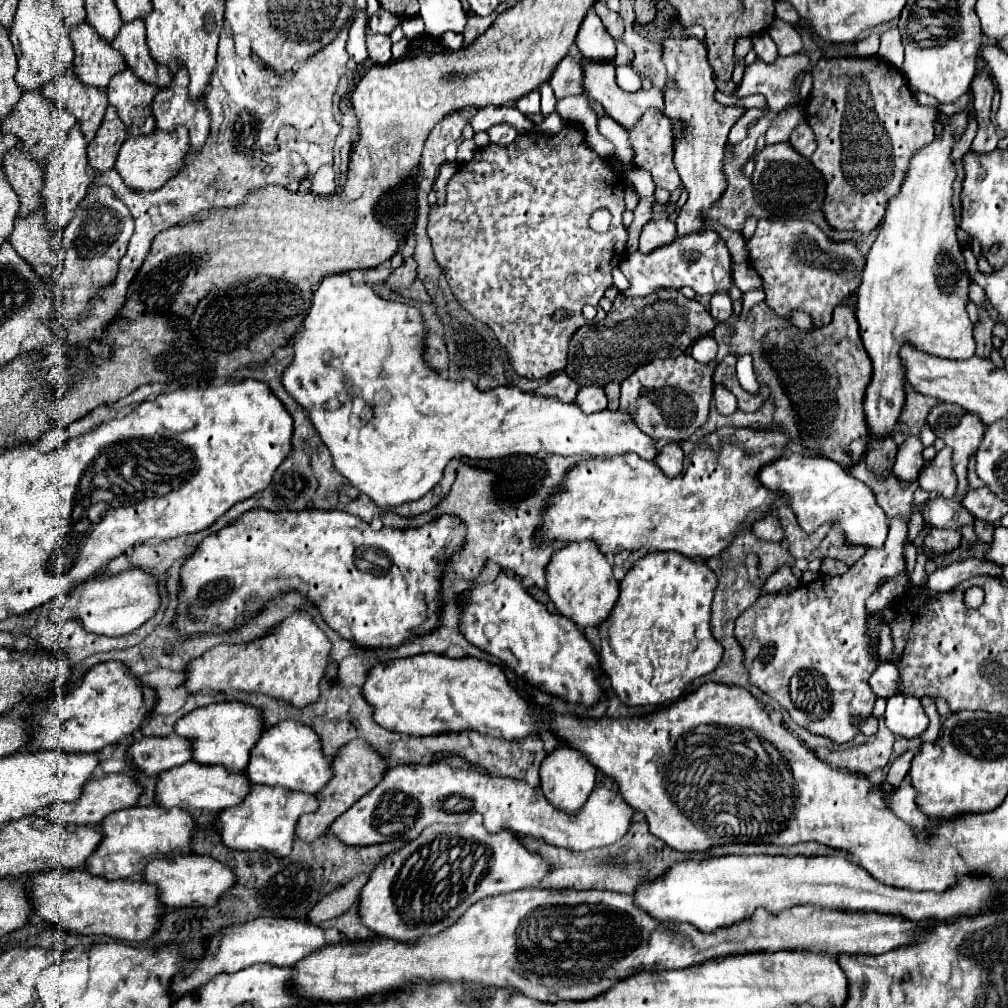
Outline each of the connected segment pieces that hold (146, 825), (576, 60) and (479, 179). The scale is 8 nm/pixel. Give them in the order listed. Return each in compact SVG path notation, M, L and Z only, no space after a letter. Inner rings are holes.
M162 807L122 809L108 815L98 827L104 833L104 843L100 843L100 847L96 847L96 851L88 857L86 869L104 879L138 879L142 877L150 859L190 849L190 841L196 833L192 831L192 827L196 827L192 815L178 807L172 811L164 811Z
M570 51L556 67L552 75L552 89L558 99L568 95L584 95L584 71L580 55Z
M566 123L556 135L542 135L536 131L530 131L526 135L518 135L508 147L500 147L496 143L488 143L482 149L476 149L474 157L470 163L460 165L460 169L456 171L456 175L448 181L446 185L446 203L442 207L432 207L430 215L428 215L428 237L432 241L432 249L434 249L434 259L436 263L442 267L448 285L452 287L452 293L456 295L458 303L462 303L462 307L474 317L480 319L484 325L488 325L496 339L500 341L500 345L506 349L508 359L512 369L528 379L544 379L550 377L552 373L560 373L566 363L568 363L568 341L572 339L572 335L576 333L576 329L584 323L596 323L600 319L604 319L607 313L599 308L600 297L604 295L604 291L608 287L612 287L612 269L614 265L618 265L622 261L622 255L626 251L626 227L622 225L622 213L626 211L626 203L624 203L624 179L622 173L612 169L612 165L608 165L608 161L604 157L600 157L596 151L592 151L586 145L586 129L580 123ZM596 209L608 209L612 215L610 221L610 229L606 233L596 233L590 229L590 217ZM584 305L594 305L598 311L596 317L592 321L584 321L582 315L582 307ZM556 307L566 307L572 311L572 315L568 319L562 321L552 321L552 313Z

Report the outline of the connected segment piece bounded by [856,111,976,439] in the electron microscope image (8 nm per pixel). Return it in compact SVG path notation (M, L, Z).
M968 111L954 113L946 121L942 135L912 155L906 179L898 195L888 201L880 233L866 255L862 283L856 291L856 321L874 365L864 411L876 439L892 435L892 427L904 407L906 371L900 367L898 357L904 341L914 343L920 351L946 359L968 359L976 349L974 323L966 313L972 277L966 271L962 245L956 237L958 223L952 207L956 169L950 153L966 125Z

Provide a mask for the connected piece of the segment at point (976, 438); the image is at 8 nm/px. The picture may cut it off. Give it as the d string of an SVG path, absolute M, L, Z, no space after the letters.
M938 401L938 405L932 407L926 421L934 431L934 435L944 439L946 445L954 451L952 461L954 461L954 471L958 475L956 499L960 501L968 491L968 479L966 479L968 459L974 455L974 451L982 441L984 425L980 423L978 415L972 415L962 407L956 407L956 403L944 403L944 401Z

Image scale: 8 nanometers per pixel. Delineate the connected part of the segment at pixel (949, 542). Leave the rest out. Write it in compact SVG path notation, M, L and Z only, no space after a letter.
M932 529L924 541L924 545L928 549L932 549L934 553L948 553L952 549L956 549L960 545L960 531L948 531L948 529Z

